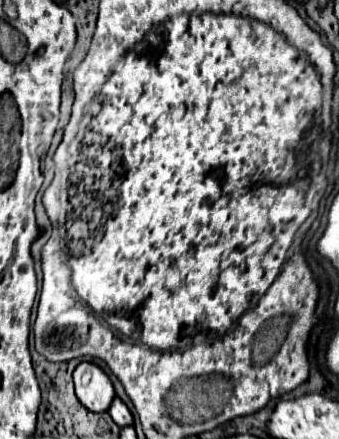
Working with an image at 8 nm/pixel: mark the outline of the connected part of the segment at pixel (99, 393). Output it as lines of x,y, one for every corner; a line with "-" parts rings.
80,362
74,370
76,396
90,412
106,412
114,398
114,386
100,366

